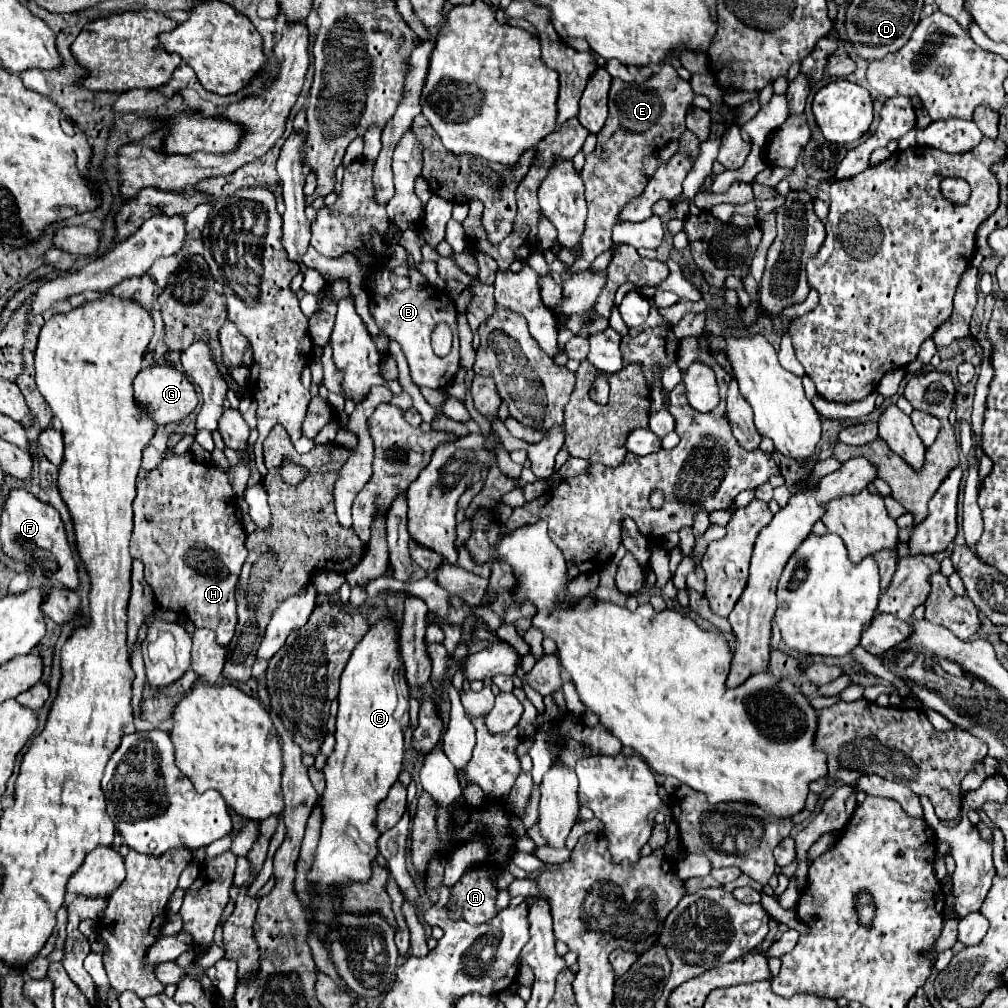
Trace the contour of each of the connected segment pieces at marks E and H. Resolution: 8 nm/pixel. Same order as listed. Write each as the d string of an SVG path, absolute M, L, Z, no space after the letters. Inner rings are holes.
M666 62L660 72L648 78L644 84L624 86L618 78L612 78L608 94L608 118L598 132L598 144L592 154L586 156L586 164L580 172L584 182L584 196L588 204L588 218L582 242L582 258L572 264L570 272L588 270L594 258L612 246L610 234L616 224L616 214L628 198L636 198L646 186L642 176L642 158L658 152L668 142L680 138L686 132L684 118L694 98L690 82L678 78L676 70Z
M168 452L156 470L144 472L142 480L138 480L130 554L144 562L144 576L154 590L156 602L166 610L174 610L182 616L186 614L186 618L190 618L196 628L214 630L216 640L222 646L230 644L238 624L234 590L248 554L244 546L246 532L234 512L234 490L228 482L226 472L214 468L212 464L194 462L188 452L182 456Z

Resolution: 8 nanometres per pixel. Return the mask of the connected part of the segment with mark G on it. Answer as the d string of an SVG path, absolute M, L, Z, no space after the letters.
M162 364L162 366L152 366L152 368L140 370L138 376L134 378L134 392L136 392L138 402L156 418L158 424L180 422L198 404L194 384L186 378L186 374L176 370L172 364Z

